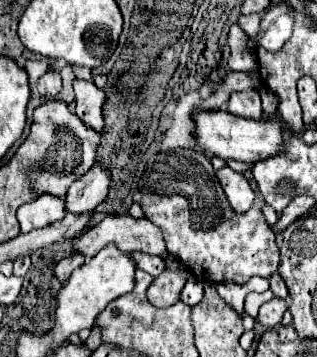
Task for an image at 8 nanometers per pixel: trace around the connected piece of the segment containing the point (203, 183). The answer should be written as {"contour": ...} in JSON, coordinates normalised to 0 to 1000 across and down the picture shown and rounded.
{"contour":[[[546,417],[527,429],[495,429],[464,451],[464,468],[438,501],[438,569],[457,608],[483,619],[521,653],[527,703],[577,731],[596,759],[628,776],[628,787],[741,787],[773,798],[792,776],[855,776],[880,748],[880,697],[868,681],[868,653],[849,641],[817,580],[792,580],[779,597],[748,597],[722,580],[722,563],[678,496],[678,473],[640,429],[603,417]]]}

